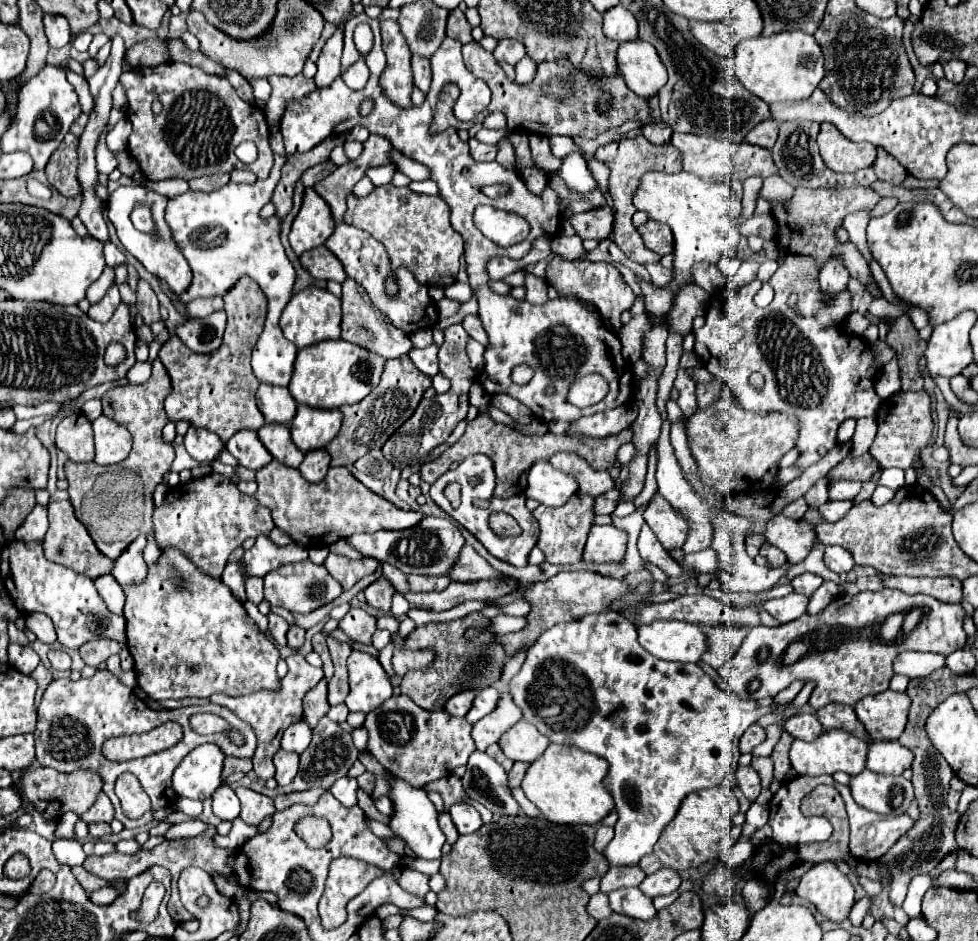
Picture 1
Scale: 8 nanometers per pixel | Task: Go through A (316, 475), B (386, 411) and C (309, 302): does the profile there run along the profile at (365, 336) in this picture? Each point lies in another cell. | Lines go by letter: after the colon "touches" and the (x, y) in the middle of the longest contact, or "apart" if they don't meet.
A: apart
B: touches (394, 357)
C: touches (341, 317)

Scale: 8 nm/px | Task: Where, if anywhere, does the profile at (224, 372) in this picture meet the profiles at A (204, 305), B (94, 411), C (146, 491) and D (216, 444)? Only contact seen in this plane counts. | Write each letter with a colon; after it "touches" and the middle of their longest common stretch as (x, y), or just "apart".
A: touches (223, 302)
B: apart
C: touches (170, 386)
D: touches (211, 431)

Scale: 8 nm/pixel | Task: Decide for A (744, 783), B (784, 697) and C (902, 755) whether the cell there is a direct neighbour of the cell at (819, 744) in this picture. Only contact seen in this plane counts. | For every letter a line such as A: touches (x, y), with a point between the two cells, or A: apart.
A: apart
B: apart
C: touches (866, 755)

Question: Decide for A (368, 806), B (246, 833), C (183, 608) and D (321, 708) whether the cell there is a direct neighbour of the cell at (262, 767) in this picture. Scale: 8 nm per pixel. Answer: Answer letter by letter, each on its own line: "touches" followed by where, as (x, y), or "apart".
A: apart
B: apart
C: touches (248, 693)
D: touches (306, 693)

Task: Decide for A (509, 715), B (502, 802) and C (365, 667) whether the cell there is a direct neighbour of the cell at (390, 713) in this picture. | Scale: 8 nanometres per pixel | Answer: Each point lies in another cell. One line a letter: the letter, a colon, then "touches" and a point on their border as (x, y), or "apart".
A: touches (472, 737)
B: touches (469, 756)
C: touches (380, 706)

